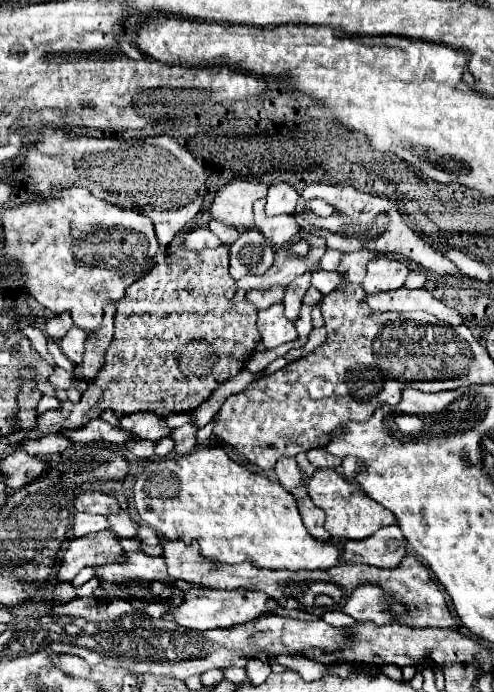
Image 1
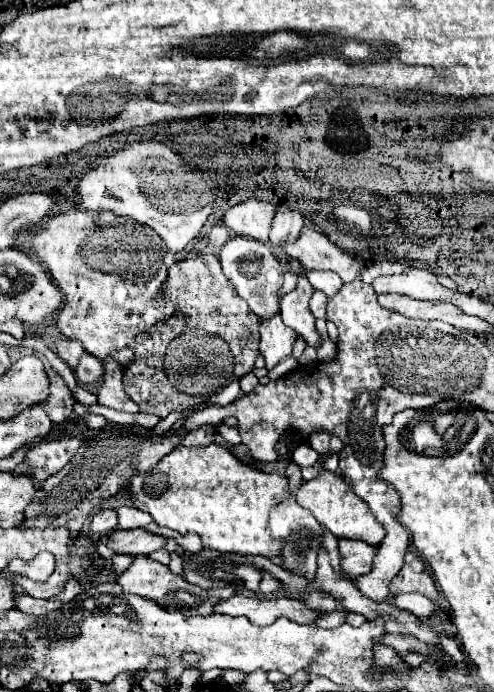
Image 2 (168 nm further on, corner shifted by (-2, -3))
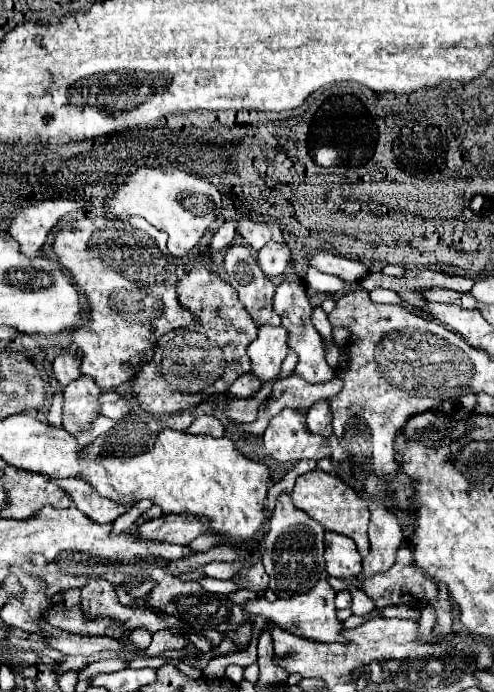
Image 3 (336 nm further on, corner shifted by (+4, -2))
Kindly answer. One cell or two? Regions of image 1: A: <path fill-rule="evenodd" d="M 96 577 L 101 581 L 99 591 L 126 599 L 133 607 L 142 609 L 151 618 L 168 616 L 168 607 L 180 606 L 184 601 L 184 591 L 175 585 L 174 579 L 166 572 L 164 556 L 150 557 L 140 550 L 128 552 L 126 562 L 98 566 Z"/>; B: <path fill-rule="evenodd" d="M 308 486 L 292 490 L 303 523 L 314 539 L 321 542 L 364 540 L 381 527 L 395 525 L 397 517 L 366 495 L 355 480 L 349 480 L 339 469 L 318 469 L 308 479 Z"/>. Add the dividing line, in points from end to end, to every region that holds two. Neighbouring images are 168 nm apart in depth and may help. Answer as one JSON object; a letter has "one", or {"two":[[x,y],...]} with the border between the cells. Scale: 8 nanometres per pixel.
{"A":"one","B":{"two":[[306,486],[310,501],[324,512],[323,526],[333,539]]}}

